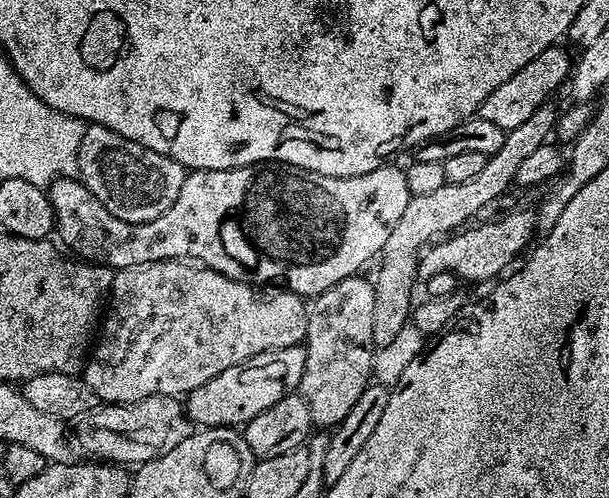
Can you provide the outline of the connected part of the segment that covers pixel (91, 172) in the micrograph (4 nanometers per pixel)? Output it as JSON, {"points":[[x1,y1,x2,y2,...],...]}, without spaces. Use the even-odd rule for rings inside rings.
{"points":[[93,124,86,127,85,140,79,154,79,169,81,181,94,193,96,200,100,200,100,204,104,204,112,216,120,216,120,220,125,222,151,222,168,213,172,204,176,204,188,173,186,167,176,160,152,148,144,148,144,144,136,144,136,140,128,140,120,136,120,132,112,132,112,128]]}

